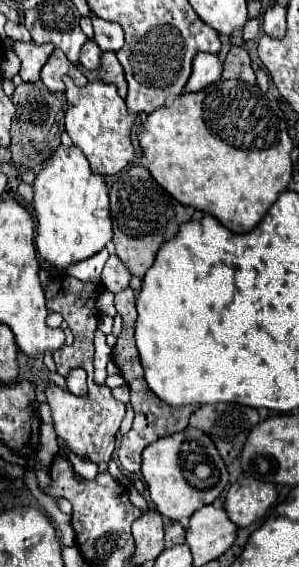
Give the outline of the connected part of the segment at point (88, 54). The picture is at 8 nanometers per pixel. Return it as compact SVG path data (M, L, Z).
M89 40L89 42L83 46L83 52L81 52L81 64L83 64L85 68L89 68L89 70L95 70L95 68L99 68L99 64L101 64L99 56L101 56L101 50L97 48L95 42Z

